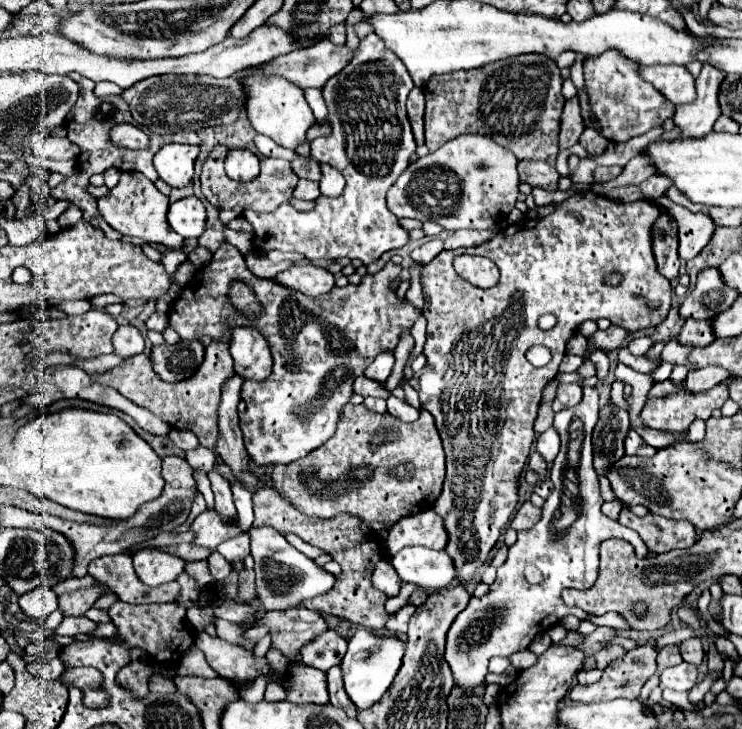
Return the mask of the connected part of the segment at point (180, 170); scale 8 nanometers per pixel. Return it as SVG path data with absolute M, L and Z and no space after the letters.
M165 144L153 158L153 166L159 178L169 186L185 186L193 178L193 164L199 154L199 146L191 144Z

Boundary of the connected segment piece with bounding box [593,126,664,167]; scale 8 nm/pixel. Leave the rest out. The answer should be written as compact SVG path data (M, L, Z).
M659 126L624 143L610 142L601 156L593 158L601 166L619 165L625 167L628 161L641 153L648 144L659 139L663 132L663 127Z

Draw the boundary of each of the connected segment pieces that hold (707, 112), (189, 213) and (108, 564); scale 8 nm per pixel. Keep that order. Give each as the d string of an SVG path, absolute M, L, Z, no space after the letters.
M703 64L697 78L697 100L691 104L681 104L675 110L675 124L683 130L683 136L705 136L711 132L713 122L721 116L719 106L719 86L725 72L711 64Z
M197 196L181 198L169 204L169 226L183 238L199 238L205 228L205 206Z
M115 554L115 556L101 556L89 564L89 574L109 586L115 588L115 594L123 602L131 604L153 604L153 602L171 602L179 594L177 582L167 582L157 588L147 586L139 580L135 574L135 568L131 564L131 556Z

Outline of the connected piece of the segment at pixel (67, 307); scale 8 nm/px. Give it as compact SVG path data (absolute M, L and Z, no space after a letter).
M61 300L59 304L55 304L57 310L65 312L67 316L75 316L75 314L83 314L91 308L89 300Z

